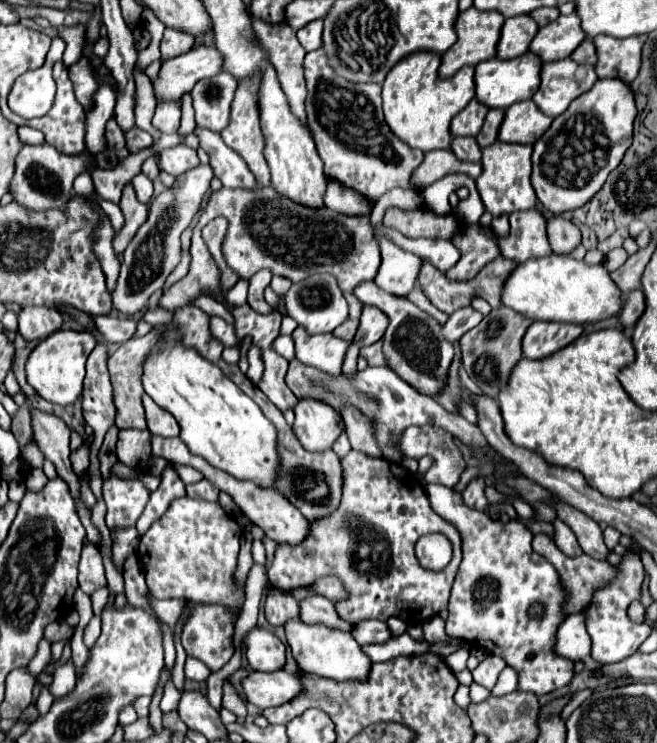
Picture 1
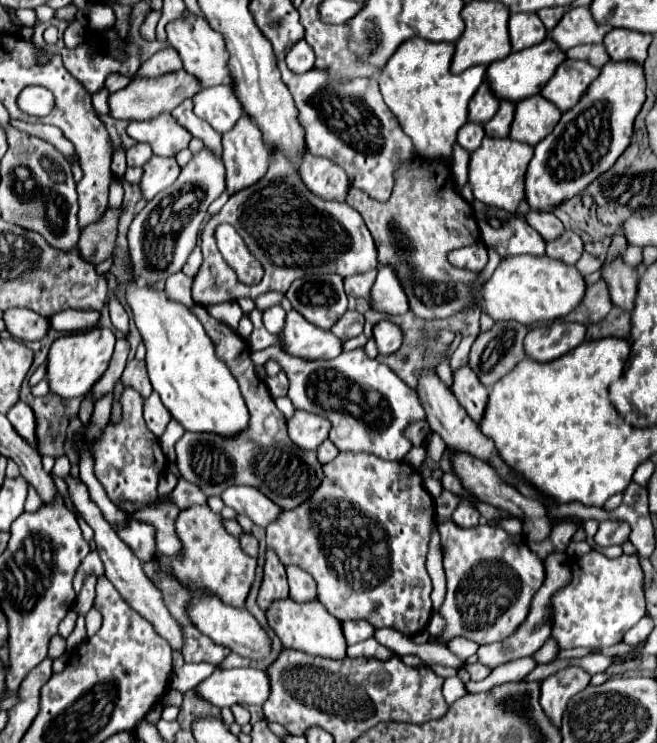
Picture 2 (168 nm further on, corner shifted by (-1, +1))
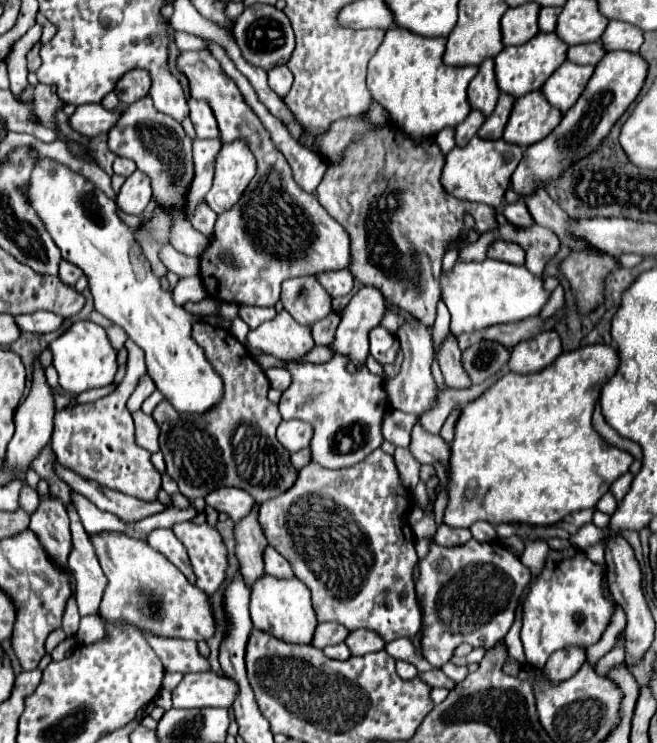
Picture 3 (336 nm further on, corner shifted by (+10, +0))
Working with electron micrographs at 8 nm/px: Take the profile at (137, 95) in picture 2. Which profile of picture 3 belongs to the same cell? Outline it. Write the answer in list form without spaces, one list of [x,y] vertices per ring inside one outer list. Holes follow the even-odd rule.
[[[84,104],[78,106],[74,116],[70,116],[70,126],[84,136],[96,136],[108,132],[122,114],[122,108],[106,110],[102,104]]]

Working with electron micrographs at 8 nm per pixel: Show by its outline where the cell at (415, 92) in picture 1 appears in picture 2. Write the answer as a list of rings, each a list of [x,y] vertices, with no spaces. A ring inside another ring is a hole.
[[[411,37],[397,47],[379,75],[379,89],[385,105],[395,113],[417,153],[427,159],[443,157],[451,161],[451,145],[457,139],[457,131],[467,123],[469,99],[483,83],[487,71],[487,65],[475,65],[453,75],[449,71],[451,57],[453,43],[433,43],[421,37]]]

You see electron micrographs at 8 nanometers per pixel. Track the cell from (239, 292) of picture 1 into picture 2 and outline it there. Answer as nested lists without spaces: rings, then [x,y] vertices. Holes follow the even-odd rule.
[[[217,303],[217,305],[205,305],[207,313],[215,317],[217,321],[223,321],[225,325],[231,325],[231,329],[237,329],[239,319],[243,317],[243,311],[237,303]]]

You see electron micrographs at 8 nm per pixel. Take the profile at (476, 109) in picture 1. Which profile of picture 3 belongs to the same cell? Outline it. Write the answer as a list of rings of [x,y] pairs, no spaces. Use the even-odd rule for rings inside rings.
[[[488,58],[480,64],[478,74],[472,78],[468,86],[468,102],[472,110],[480,110],[484,116],[492,114],[498,100],[498,84],[494,78],[494,60]]]

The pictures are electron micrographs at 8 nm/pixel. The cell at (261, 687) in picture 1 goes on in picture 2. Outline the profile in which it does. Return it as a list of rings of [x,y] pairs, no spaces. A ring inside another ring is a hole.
[[[215,669],[195,687],[195,695],[219,709],[231,705],[261,705],[269,697],[267,673],[259,669]]]

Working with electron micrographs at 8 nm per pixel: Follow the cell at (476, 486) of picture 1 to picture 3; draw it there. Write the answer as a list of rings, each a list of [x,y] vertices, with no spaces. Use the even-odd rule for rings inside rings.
[[[444,522],[438,526],[438,532],[434,536],[440,546],[458,546],[464,544],[468,538],[472,538],[470,530],[452,530],[452,526],[444,526]]]

